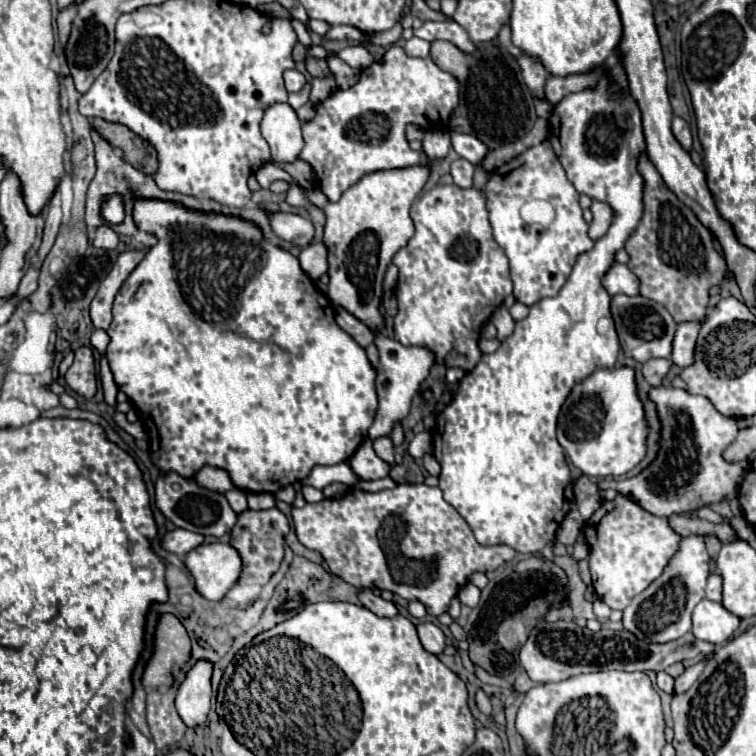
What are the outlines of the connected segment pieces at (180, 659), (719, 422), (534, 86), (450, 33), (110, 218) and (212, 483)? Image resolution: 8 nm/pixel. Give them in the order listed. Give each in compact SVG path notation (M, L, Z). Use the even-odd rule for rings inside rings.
M164 614L156 630L154 656L142 676L144 688L170 688L174 684L174 674L190 660L190 652L190 636L182 622L172 614Z
M652 388L650 398L658 404L658 414L662 420L658 458L638 476L622 482L618 480L614 490L630 496L644 510L656 516L682 514L684 510L696 506L708 506L722 498L734 498L748 468L746 460L728 464L722 458L722 450L736 438L736 420L720 414L706 396L694 396L678 388Z
M522 56L518 60L520 68L522 68L522 76L524 76L524 82L528 84L532 96L544 100L544 84L548 80L548 72L542 68L542 64L530 56Z
M424 22L422 28L414 30L414 36L424 40L448 40L464 52L474 52L476 44L468 38L468 32L456 22Z
M108 194L102 198L100 206L100 216L108 224L122 224L124 222L124 204L122 204L122 194Z
M212 466L200 468L200 472L196 472L196 482L208 490L214 490L214 492L236 490L228 472L224 472L222 468L212 468Z

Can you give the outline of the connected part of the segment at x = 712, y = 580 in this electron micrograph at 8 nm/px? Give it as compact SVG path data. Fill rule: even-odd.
M710 574L708 586L706 586L706 598L714 602L722 602L722 580L718 574Z

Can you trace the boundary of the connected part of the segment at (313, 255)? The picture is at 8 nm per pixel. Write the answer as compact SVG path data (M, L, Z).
M322 242L312 244L310 252L300 252L298 260L300 268L304 268L304 272L308 272L312 280L318 280L322 274L328 272L328 248L324 248Z

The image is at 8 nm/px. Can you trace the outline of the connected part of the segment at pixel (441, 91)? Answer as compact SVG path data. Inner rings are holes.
M390 46L380 62L372 62L368 68L360 72L360 80L346 88L332 92L324 102L316 106L316 116L310 122L302 124L304 134L304 150L300 158L306 160L314 172L318 184L322 184L322 192L328 200L340 200L342 192L348 190L354 182L358 182L364 174L376 170L390 170L390 168L404 168L426 162L422 152L414 152L408 146L404 130L408 124L418 124L424 130L432 128L446 128L450 118L450 108L454 110L460 102L460 82L450 74L444 72L436 62L428 58L412 58L406 54L402 46Z

